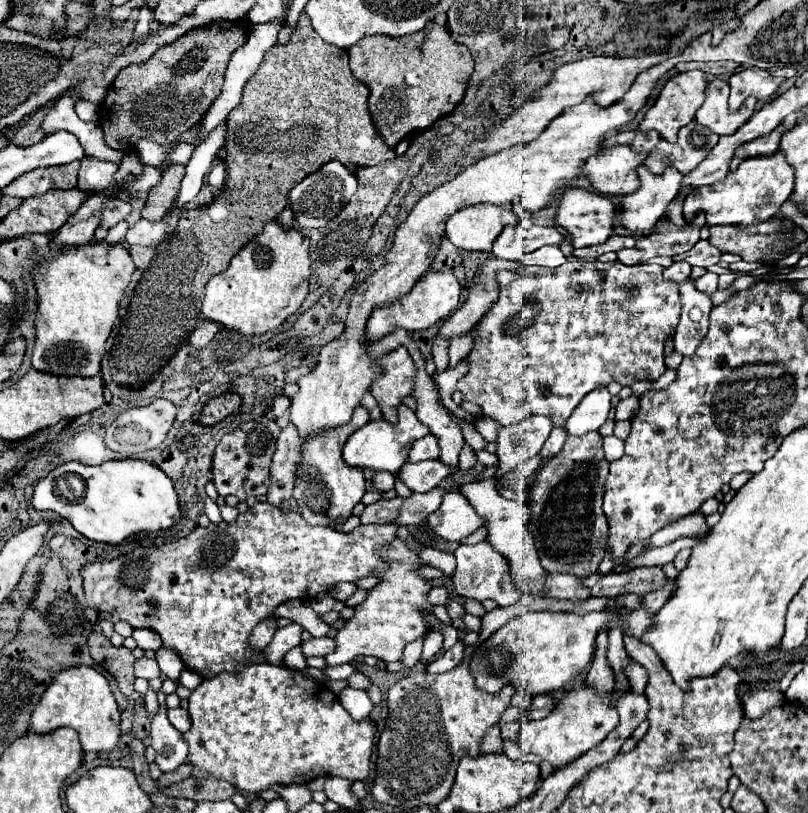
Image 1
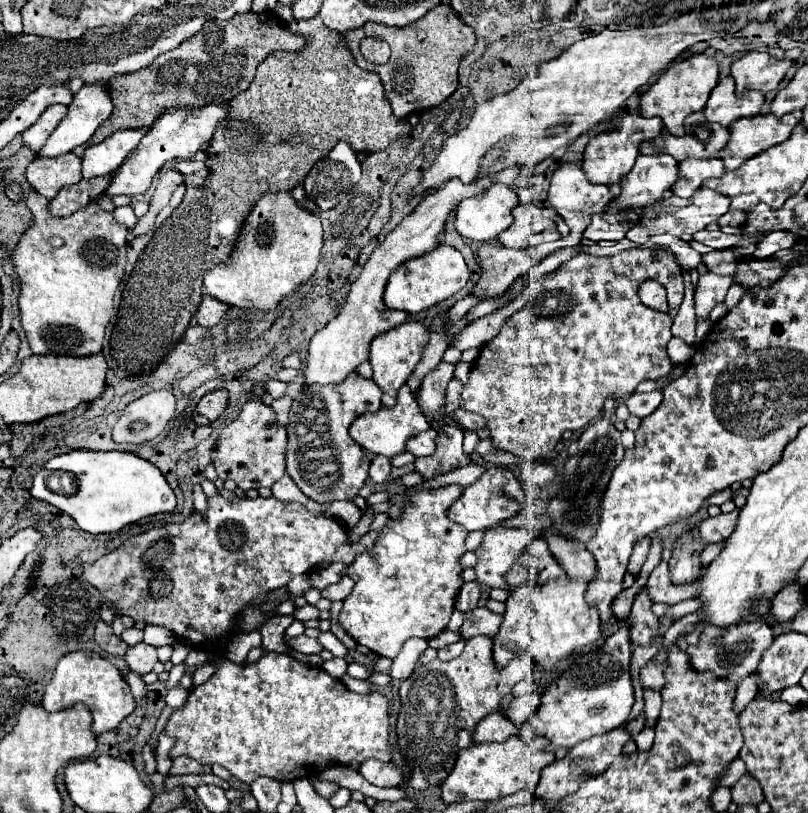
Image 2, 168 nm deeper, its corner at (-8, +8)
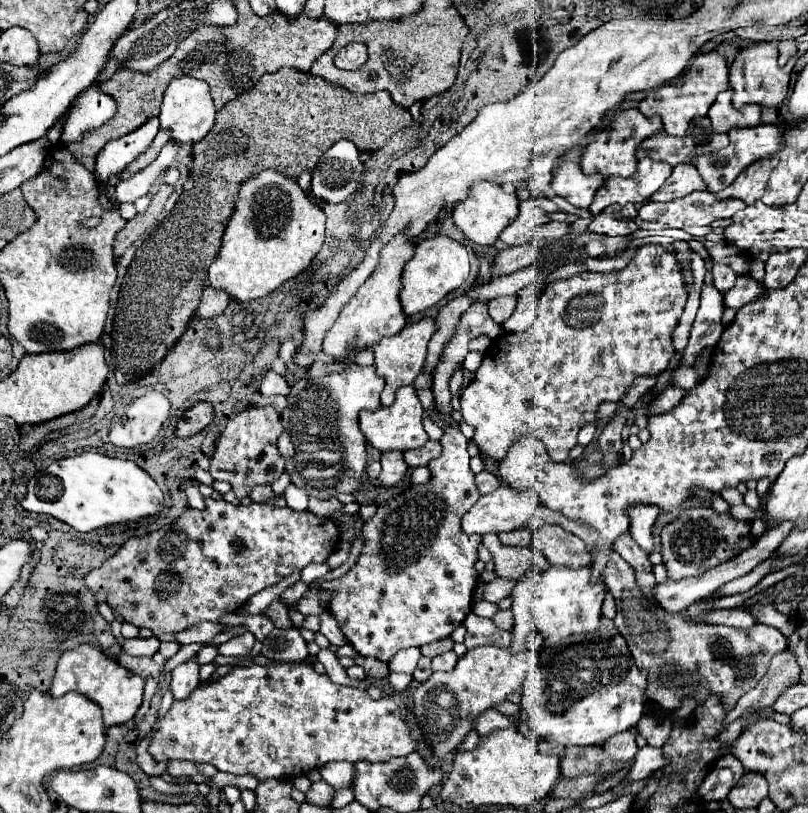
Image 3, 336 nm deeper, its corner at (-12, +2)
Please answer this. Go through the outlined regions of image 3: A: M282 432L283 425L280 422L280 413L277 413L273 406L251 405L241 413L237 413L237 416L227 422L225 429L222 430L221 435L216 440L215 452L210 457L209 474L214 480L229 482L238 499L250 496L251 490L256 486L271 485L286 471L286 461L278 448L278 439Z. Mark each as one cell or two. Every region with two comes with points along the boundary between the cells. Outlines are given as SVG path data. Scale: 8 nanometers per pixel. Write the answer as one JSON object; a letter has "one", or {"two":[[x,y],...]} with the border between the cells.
{"A":"one"}

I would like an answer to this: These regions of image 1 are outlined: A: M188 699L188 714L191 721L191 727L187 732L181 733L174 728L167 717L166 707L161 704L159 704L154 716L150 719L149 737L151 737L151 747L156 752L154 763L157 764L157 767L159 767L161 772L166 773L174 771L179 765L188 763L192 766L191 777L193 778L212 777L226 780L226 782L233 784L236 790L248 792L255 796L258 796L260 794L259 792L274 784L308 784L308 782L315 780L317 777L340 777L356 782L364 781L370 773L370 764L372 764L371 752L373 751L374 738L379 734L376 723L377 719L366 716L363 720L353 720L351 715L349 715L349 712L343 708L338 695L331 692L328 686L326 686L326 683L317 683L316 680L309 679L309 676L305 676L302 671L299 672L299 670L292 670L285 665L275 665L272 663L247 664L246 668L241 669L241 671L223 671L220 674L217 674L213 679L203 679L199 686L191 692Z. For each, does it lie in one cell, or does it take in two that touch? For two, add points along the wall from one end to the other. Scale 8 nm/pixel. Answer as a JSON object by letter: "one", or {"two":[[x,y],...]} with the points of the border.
{"A":{"two":[[182,733],[182,738],[187,745],[186,762]]}}

